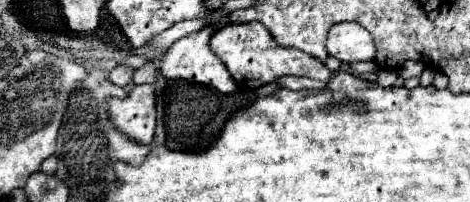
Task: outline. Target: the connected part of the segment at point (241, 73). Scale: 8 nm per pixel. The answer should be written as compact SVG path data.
M261 22L221 26L211 36L211 52L221 58L237 86L245 90L269 84L279 76L307 76L321 82L327 82L331 78L331 70L321 60L295 48L281 48L277 42L273 42L271 34Z

